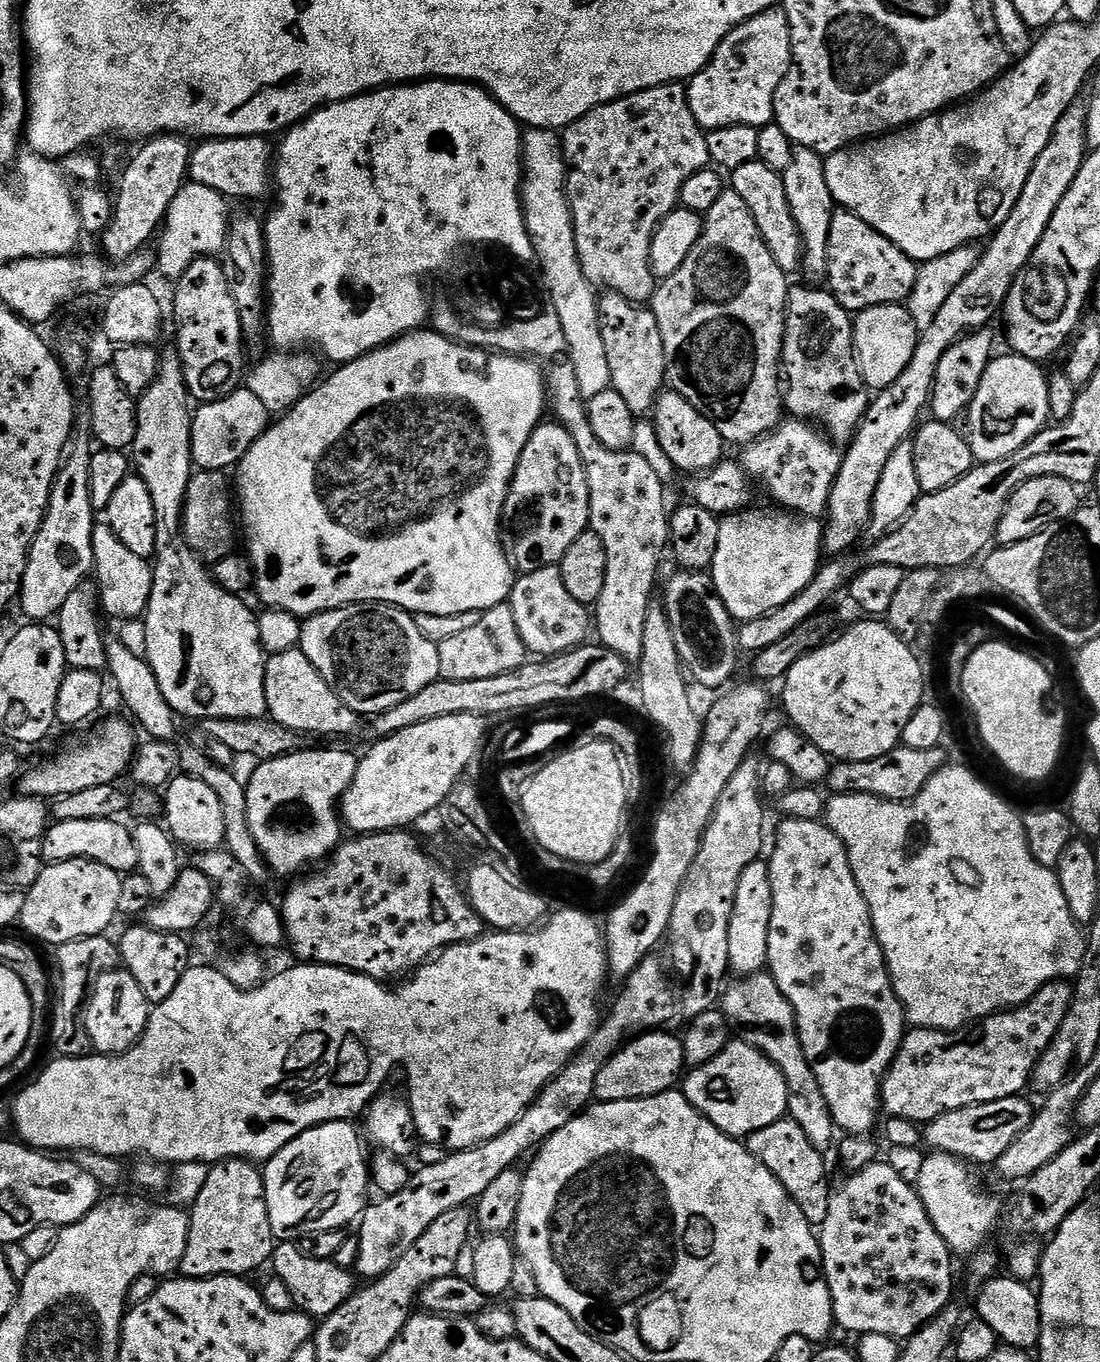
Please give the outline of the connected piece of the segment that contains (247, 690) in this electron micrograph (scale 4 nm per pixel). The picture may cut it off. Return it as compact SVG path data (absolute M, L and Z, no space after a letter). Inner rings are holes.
M168 346L160 352L160 363L154 382L136 400L138 434L130 449L130 464L135 475L146 482L150 498L154 501L154 518L158 522L158 542L152 564L154 586L148 610L142 617L146 657L166 702L170 702L177 717L189 716L192 720L262 720L268 716L264 665L266 653L258 638L257 613L243 604L241 597L223 589L216 581L209 565L197 556L196 551L184 540L182 521L184 499L188 483L194 475L191 456L191 426L194 408L190 403L188 388L184 384L184 371L175 347Z

